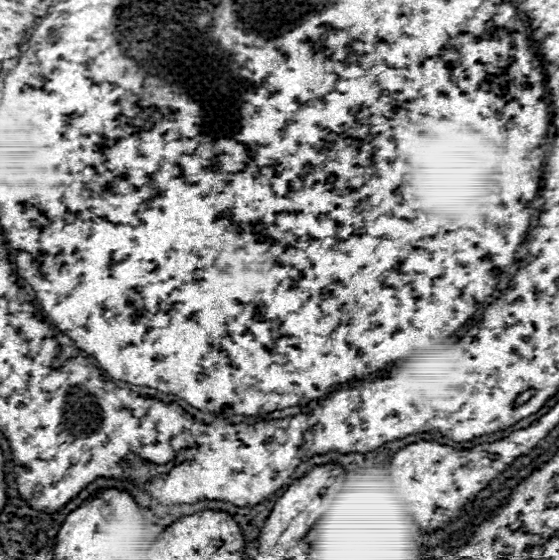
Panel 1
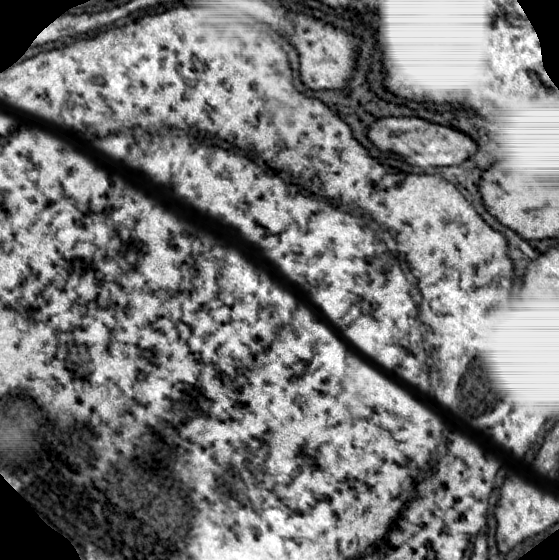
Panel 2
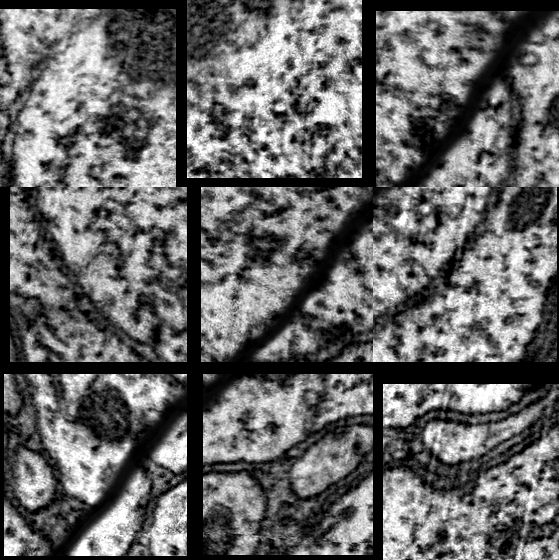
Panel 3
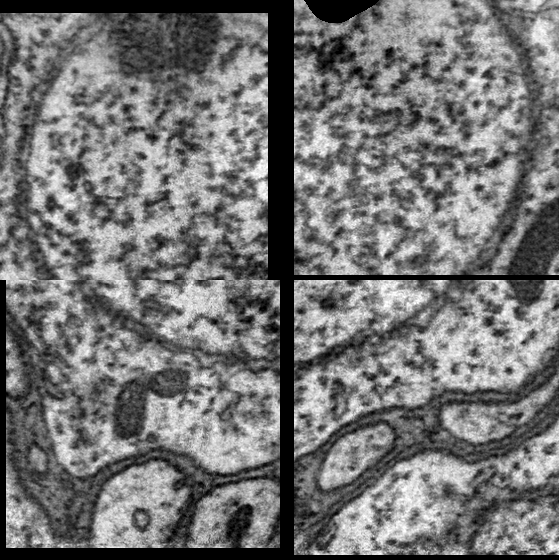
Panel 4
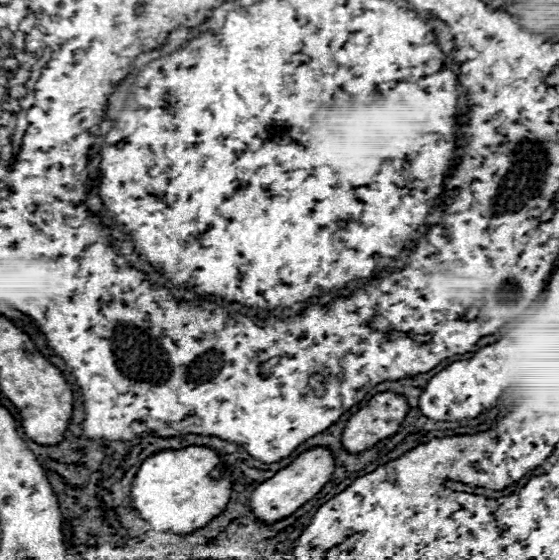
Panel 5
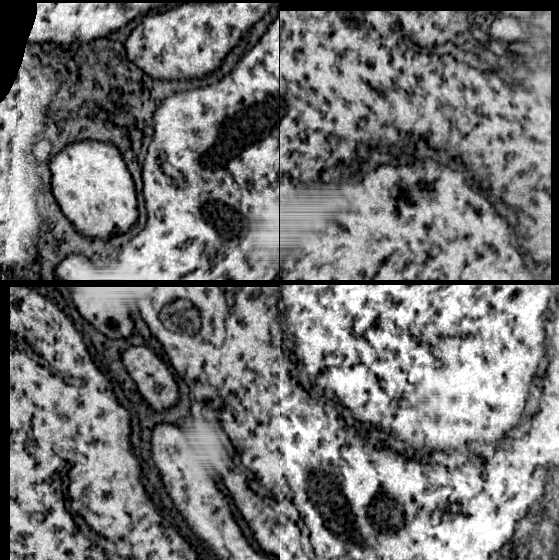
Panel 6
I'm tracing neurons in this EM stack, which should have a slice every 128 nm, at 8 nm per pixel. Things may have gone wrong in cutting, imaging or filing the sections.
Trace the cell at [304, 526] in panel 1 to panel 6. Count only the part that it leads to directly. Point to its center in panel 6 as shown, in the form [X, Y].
[156, 385]

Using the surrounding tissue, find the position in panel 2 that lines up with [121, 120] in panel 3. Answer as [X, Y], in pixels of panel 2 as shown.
[235, 494]

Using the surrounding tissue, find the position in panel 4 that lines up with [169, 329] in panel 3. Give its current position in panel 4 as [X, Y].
[152, 318]

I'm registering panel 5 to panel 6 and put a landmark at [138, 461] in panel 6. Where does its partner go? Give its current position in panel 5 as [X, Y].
[465, 417]

